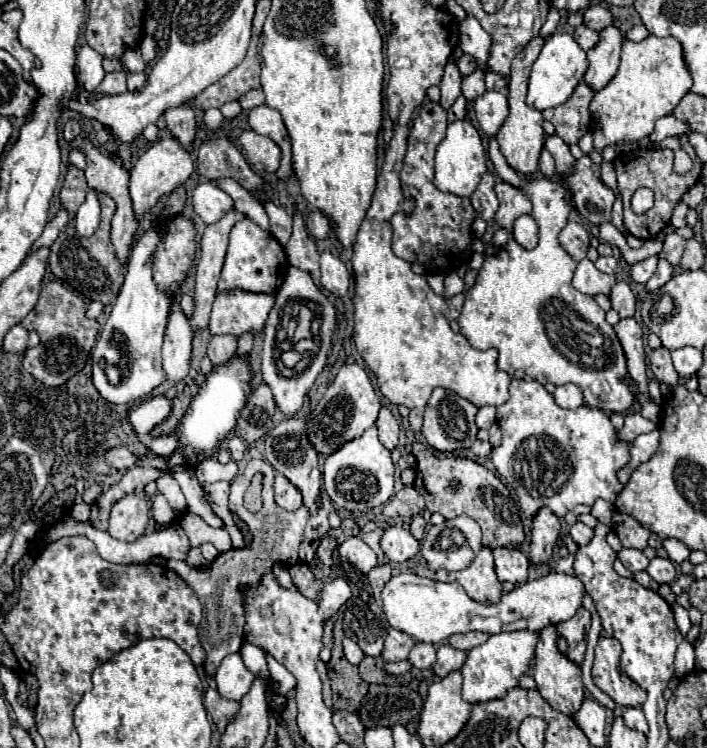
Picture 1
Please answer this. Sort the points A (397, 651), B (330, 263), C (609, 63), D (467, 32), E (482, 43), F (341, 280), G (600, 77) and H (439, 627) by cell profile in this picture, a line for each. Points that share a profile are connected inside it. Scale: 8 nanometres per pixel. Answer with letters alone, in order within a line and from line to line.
A
B F
C G
D E
H

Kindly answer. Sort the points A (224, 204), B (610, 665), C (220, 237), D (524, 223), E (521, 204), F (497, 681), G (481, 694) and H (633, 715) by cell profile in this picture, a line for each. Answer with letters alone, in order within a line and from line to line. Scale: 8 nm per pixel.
A
B
C
D
E
F G
H

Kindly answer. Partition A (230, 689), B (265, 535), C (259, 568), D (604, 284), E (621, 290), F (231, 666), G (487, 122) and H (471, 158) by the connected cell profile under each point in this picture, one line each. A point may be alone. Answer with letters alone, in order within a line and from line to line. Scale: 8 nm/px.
A F
B C
D
E
G
H

